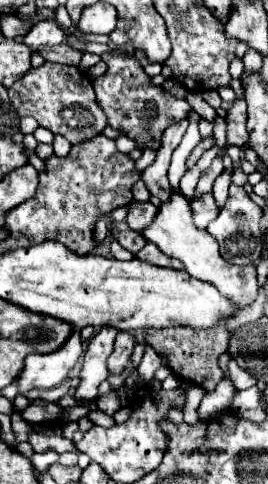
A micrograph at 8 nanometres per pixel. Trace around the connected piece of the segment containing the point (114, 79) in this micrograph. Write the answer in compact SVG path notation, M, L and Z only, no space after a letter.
M110 48L108 52L102 54L102 60L106 62L108 70L100 78L92 80L92 86L96 92L96 102L104 110L108 124L114 130L120 130L122 134L132 138L138 144L138 148L158 150L160 134L172 122L180 122L180 118L186 118L190 106L186 104L186 100L176 98L174 94L166 92L162 86L154 86L134 54L118 48Z

